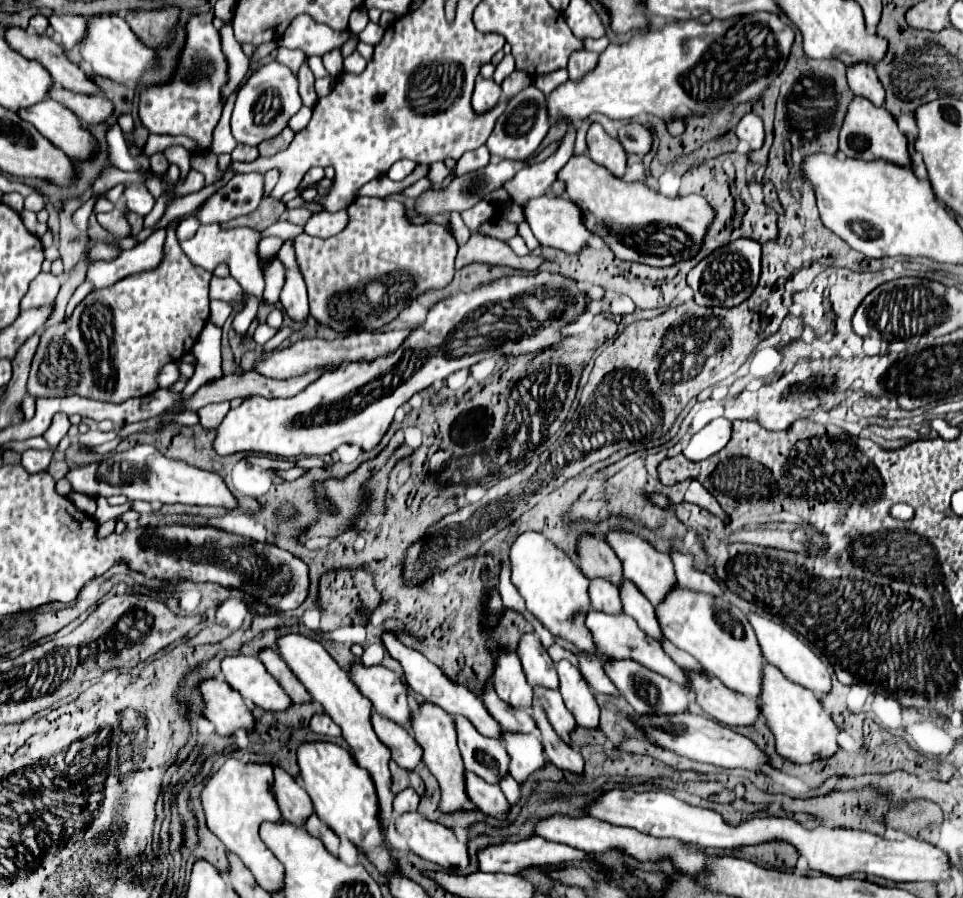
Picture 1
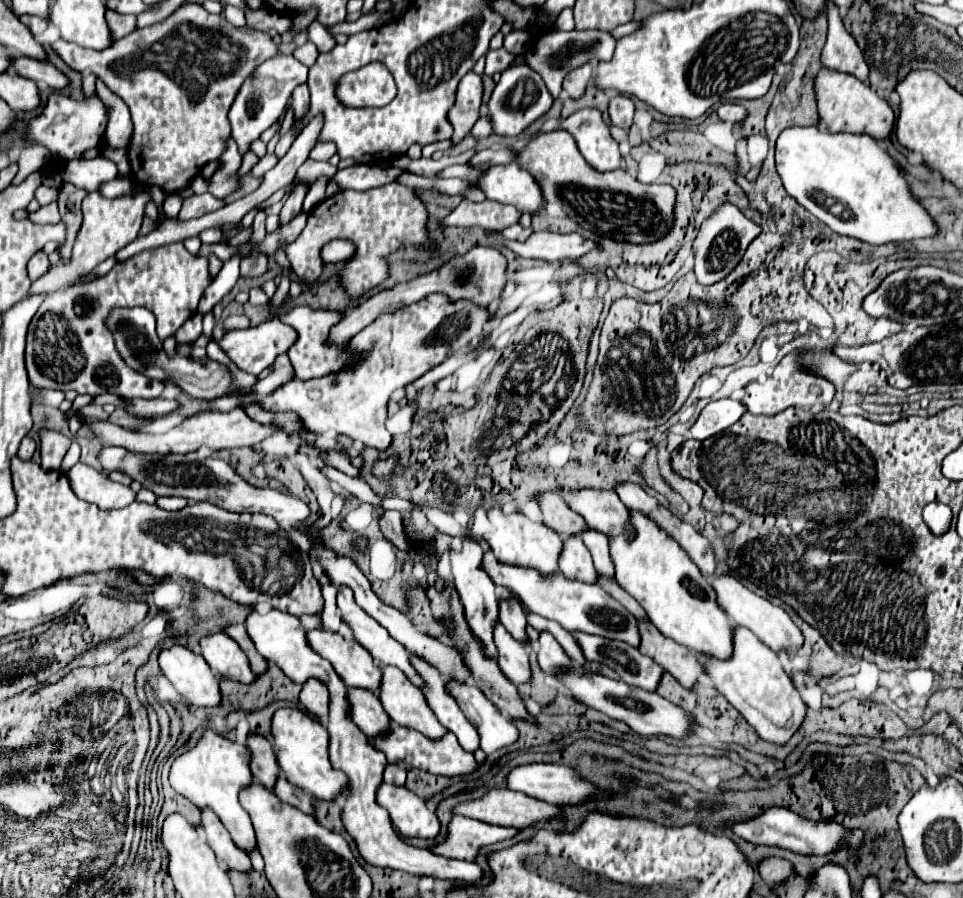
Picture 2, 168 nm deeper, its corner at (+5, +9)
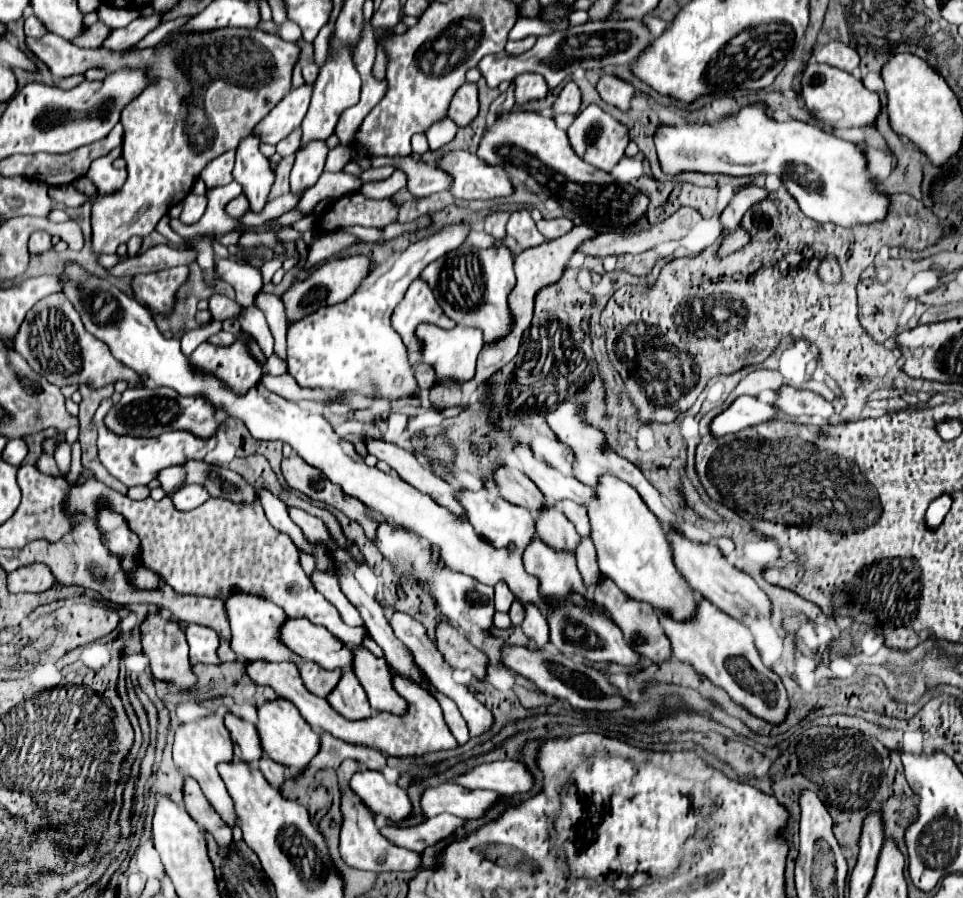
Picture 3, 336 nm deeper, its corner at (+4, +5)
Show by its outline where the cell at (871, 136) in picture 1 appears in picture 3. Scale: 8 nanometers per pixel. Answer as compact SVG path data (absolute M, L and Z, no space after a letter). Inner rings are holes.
M808 63L802 77L800 77L800 97L804 99L806 107L826 125L834 129L852 129L874 125L880 113L880 99L876 93L868 91L860 79L854 75L836 69L826 63Z

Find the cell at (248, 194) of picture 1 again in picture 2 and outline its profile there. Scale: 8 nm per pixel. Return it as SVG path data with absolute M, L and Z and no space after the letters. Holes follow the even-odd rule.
M271 153L271 155L265 155L263 159L259 159L259 163L251 169L251 175L253 177L263 177L271 167L275 167L275 163L277 163L277 157Z

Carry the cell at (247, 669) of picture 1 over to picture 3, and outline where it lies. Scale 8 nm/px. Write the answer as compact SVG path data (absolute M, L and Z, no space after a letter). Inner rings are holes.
M186 623L184 633L188 639L192 663L220 663L220 659L216 659L218 637L214 629L196 623Z

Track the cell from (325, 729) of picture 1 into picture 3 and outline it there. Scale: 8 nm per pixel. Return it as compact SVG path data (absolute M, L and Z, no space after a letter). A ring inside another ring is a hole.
M312 661L300 663L300 675L302 675L306 689L318 697L326 697L328 691L336 687L336 681L340 681L340 673L342 673L340 669L326 671Z

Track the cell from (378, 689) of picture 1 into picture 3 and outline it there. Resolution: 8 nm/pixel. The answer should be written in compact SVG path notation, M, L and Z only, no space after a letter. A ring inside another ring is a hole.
M286 619L278 633L280 641L304 661L314 661L324 669L344 669L352 665L350 647L308 619Z

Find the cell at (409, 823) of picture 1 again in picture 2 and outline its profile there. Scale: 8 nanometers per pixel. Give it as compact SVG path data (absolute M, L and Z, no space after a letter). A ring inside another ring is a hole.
M383 783L377 793L377 801L391 815L393 825L403 837L435 839L441 833L437 815L427 809L425 801L411 793L407 787L395 787Z

